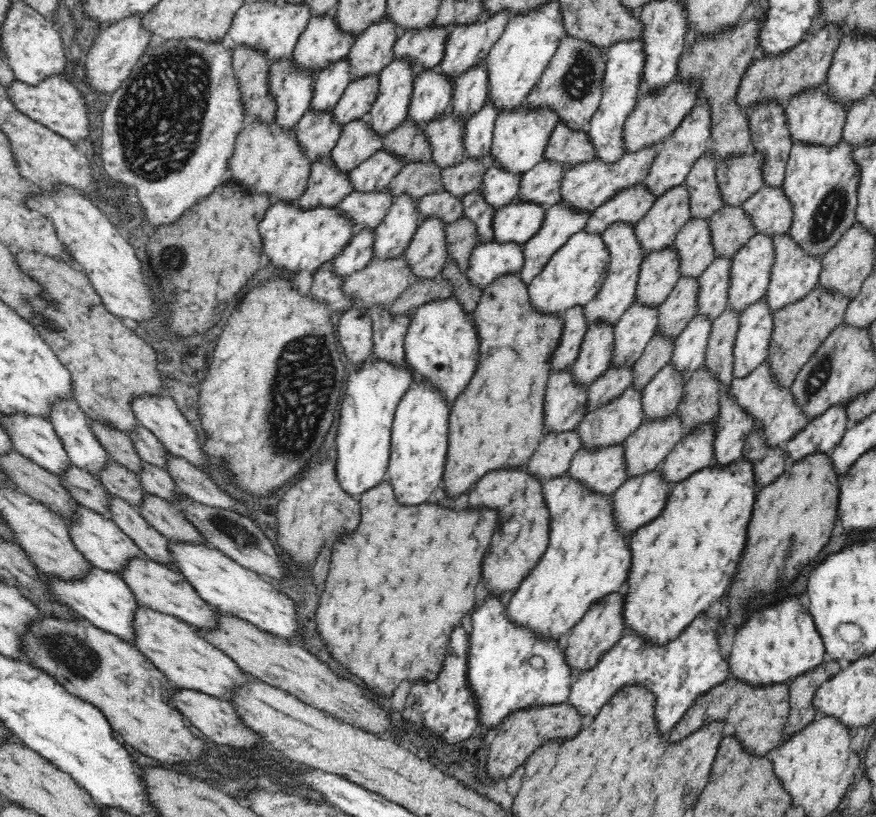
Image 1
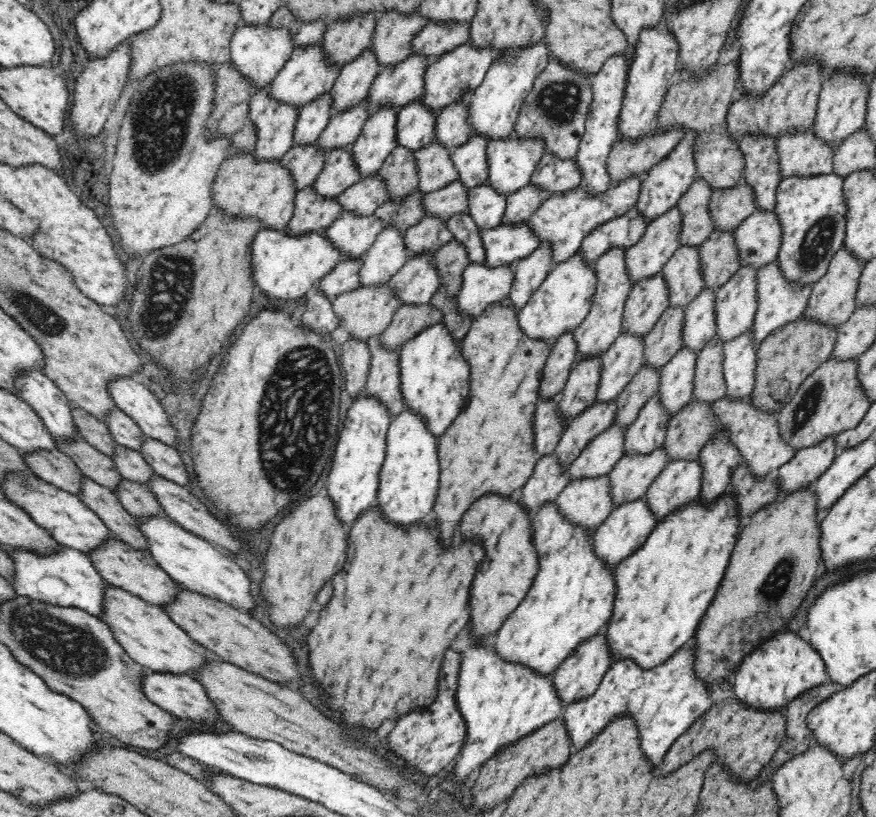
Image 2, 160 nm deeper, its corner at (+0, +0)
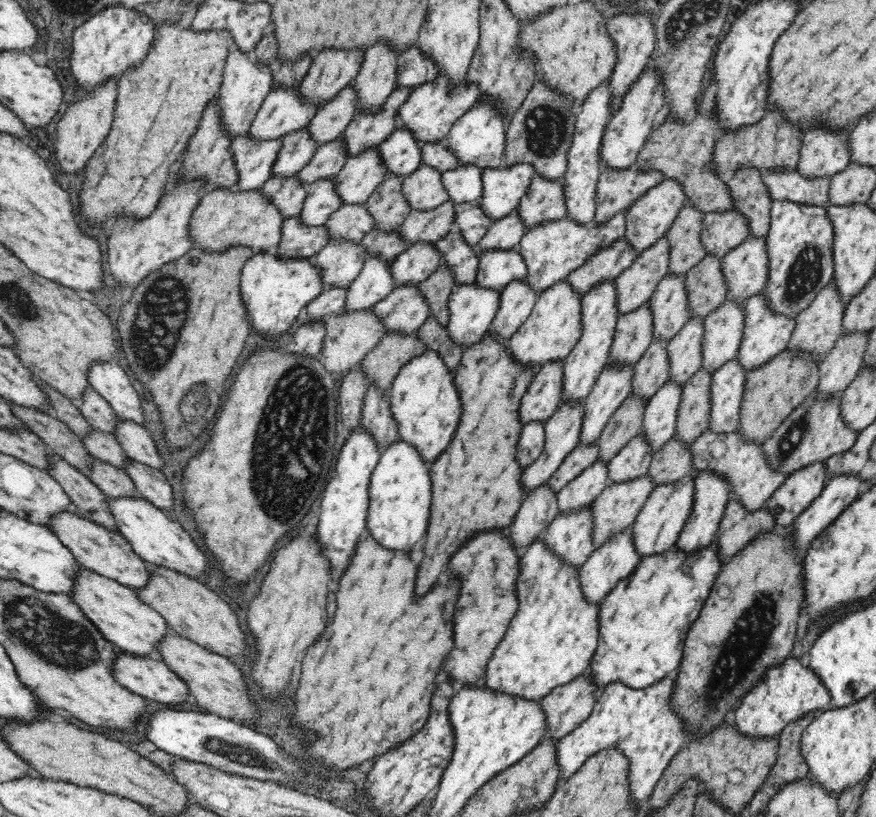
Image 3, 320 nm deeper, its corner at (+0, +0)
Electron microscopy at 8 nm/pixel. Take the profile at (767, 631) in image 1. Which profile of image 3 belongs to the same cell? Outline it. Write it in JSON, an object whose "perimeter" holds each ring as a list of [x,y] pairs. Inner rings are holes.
{"perimeter":[[[790,655],[781,665],[770,669],[749,695],[741,698],[740,706],[735,710],[736,729],[746,737],[776,739],[790,723],[795,723],[810,713],[818,716],[834,709],[830,700],[818,675],[810,667],[804,668],[800,661]]]}

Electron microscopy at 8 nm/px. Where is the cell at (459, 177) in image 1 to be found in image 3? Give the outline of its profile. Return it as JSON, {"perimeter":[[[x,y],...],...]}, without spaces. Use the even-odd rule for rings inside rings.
{"perimeter":[[[448,200],[433,211],[411,210],[398,230],[398,237],[408,246],[414,243],[436,244],[454,229],[454,208],[452,201]]]}

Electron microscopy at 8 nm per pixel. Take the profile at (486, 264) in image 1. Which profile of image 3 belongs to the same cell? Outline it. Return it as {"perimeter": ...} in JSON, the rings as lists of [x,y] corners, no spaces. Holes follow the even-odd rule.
{"perimeter":[[[474,283],[456,285],[448,298],[449,322],[446,327],[450,341],[462,349],[462,354],[472,345],[479,343],[487,334],[488,328],[498,311],[500,293],[492,289],[482,289]]]}

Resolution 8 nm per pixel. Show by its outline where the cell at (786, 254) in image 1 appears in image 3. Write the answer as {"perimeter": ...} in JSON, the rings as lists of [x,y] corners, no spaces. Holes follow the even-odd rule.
{"perimeter":[[[763,292],[750,297],[745,305],[742,340],[740,340],[736,359],[748,374],[750,371],[756,371],[760,367],[764,367],[766,363],[772,361],[775,356],[780,355],[786,349],[794,330],[795,319],[773,314],[766,305]]]}

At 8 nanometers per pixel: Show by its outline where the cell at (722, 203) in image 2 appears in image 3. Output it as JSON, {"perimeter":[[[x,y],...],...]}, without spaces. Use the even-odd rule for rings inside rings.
{"perimeter":[[[736,209],[723,213],[706,213],[703,215],[700,243],[706,255],[724,259],[725,256],[748,238],[746,217]]]}

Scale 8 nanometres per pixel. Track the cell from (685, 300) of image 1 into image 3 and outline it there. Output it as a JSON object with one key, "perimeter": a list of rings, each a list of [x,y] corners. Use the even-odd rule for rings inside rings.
{"perimeter":[[[654,341],[646,349],[633,368],[628,397],[638,397],[642,403],[647,404],[668,381],[670,363],[666,346],[664,341]]]}

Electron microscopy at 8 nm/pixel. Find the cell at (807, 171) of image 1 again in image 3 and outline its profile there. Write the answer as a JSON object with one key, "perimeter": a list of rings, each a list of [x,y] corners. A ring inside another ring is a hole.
{"perimeter":[[[772,201],[766,243],[768,280],[763,290],[769,310],[777,316],[799,317],[818,293],[832,280],[832,238],[834,231],[826,217],[826,208],[798,205],[790,201]]]}

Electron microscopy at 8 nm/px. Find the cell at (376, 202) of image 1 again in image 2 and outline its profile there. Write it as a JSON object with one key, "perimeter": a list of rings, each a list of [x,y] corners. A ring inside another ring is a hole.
{"perimeter":[[[344,211],[324,232],[324,236],[340,253],[341,260],[361,259],[383,231],[382,221],[374,215],[354,217]]]}

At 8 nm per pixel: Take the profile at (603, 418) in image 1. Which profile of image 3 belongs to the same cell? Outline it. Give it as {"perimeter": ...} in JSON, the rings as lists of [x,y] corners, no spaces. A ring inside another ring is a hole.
{"perimeter":[[[596,460],[557,494],[558,516],[572,516],[572,513],[588,510],[608,485],[607,466]]]}

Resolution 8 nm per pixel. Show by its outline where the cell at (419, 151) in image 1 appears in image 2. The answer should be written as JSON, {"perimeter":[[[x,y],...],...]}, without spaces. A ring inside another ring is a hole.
{"perimeter":[[[397,145],[380,167],[380,179],[386,188],[386,201],[401,201],[418,192],[419,177],[412,151]]]}

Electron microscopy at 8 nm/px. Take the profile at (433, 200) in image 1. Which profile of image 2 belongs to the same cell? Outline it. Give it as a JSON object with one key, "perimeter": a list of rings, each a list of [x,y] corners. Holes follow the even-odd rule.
{"perimeter":[[[426,215],[404,234],[406,260],[424,253],[434,254],[442,245],[452,240],[446,223],[438,217]]]}

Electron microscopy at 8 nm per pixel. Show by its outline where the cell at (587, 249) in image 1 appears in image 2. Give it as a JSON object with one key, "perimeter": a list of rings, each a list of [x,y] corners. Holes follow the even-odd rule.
{"perimeter":[[[580,252],[561,262],[548,273],[526,307],[518,314],[518,327],[530,339],[552,347],[562,335],[572,333],[582,324],[591,310],[596,288],[596,271],[582,261]]]}

